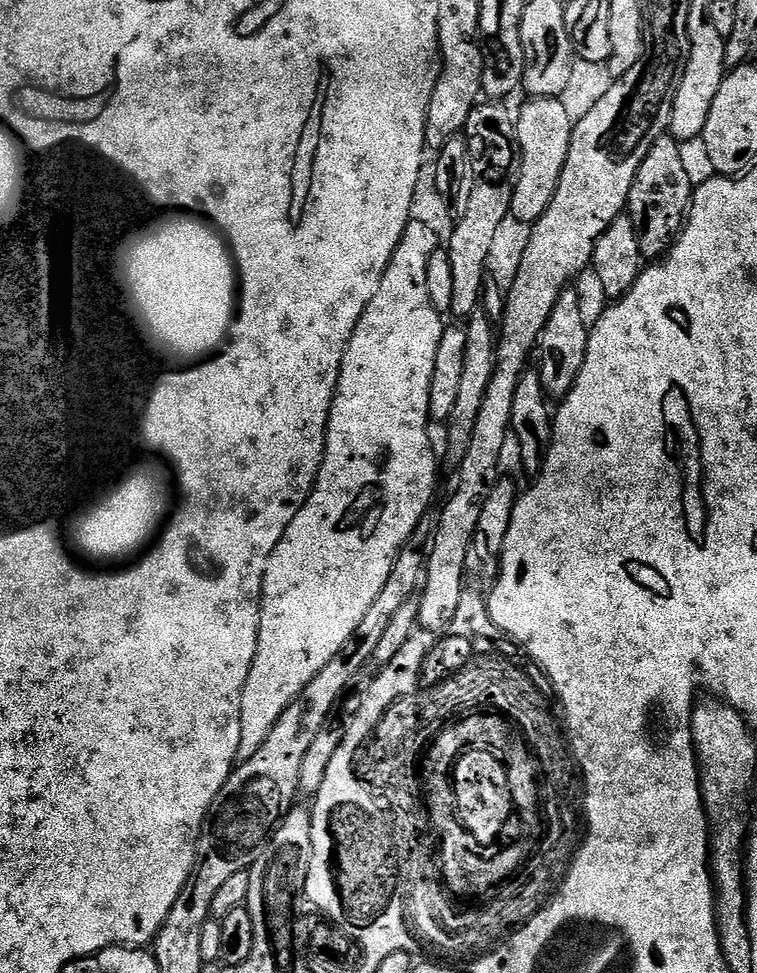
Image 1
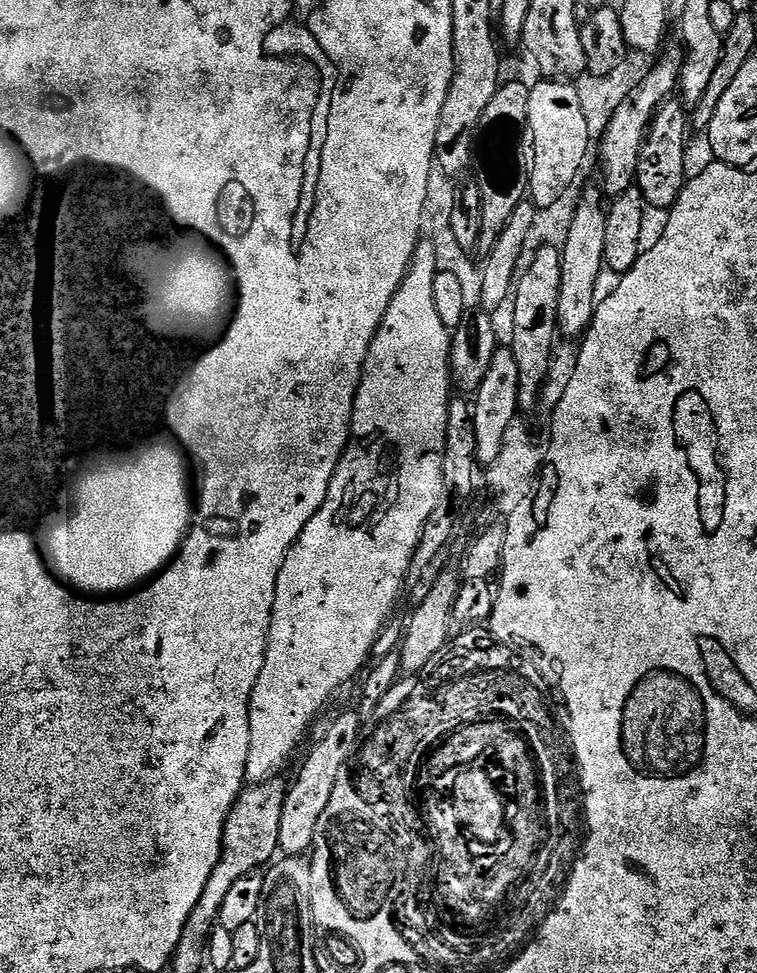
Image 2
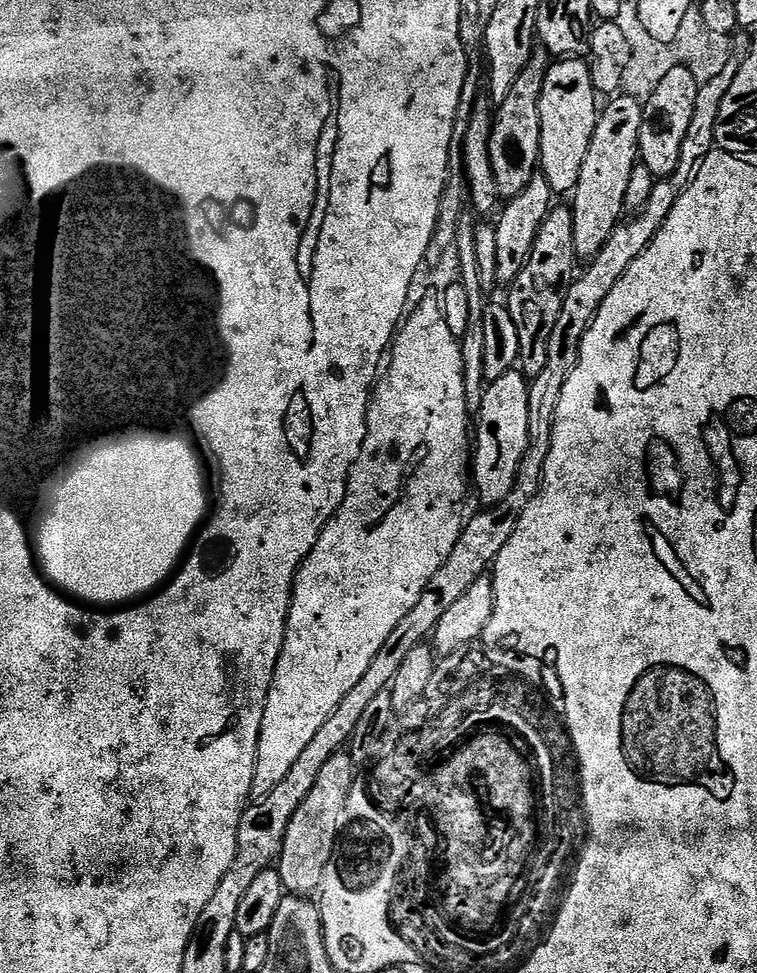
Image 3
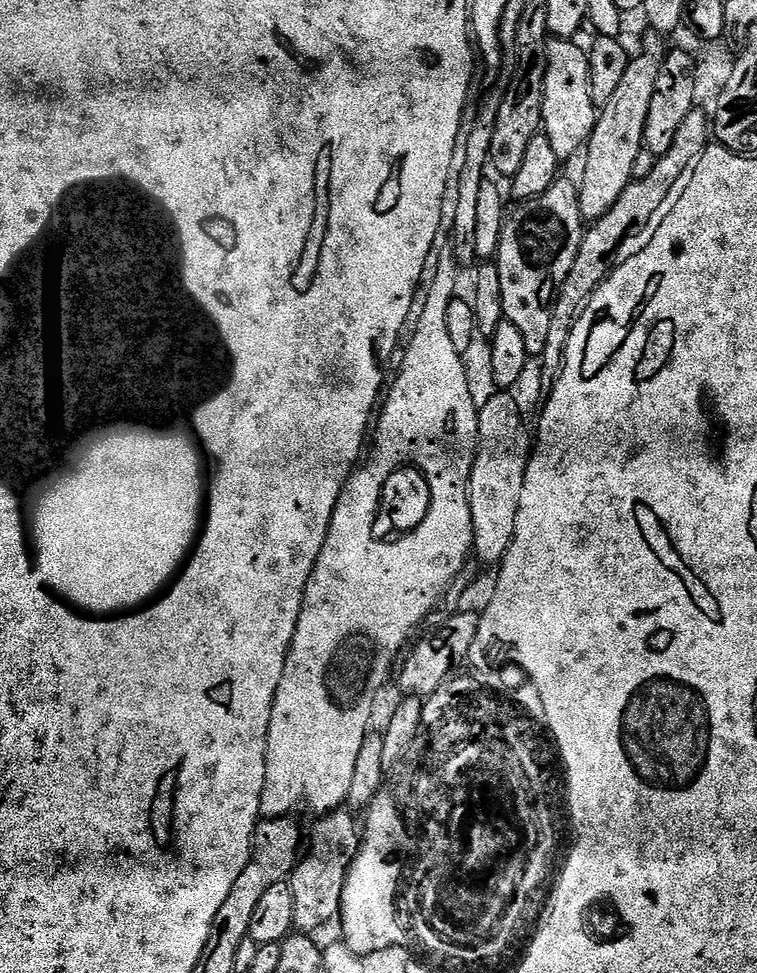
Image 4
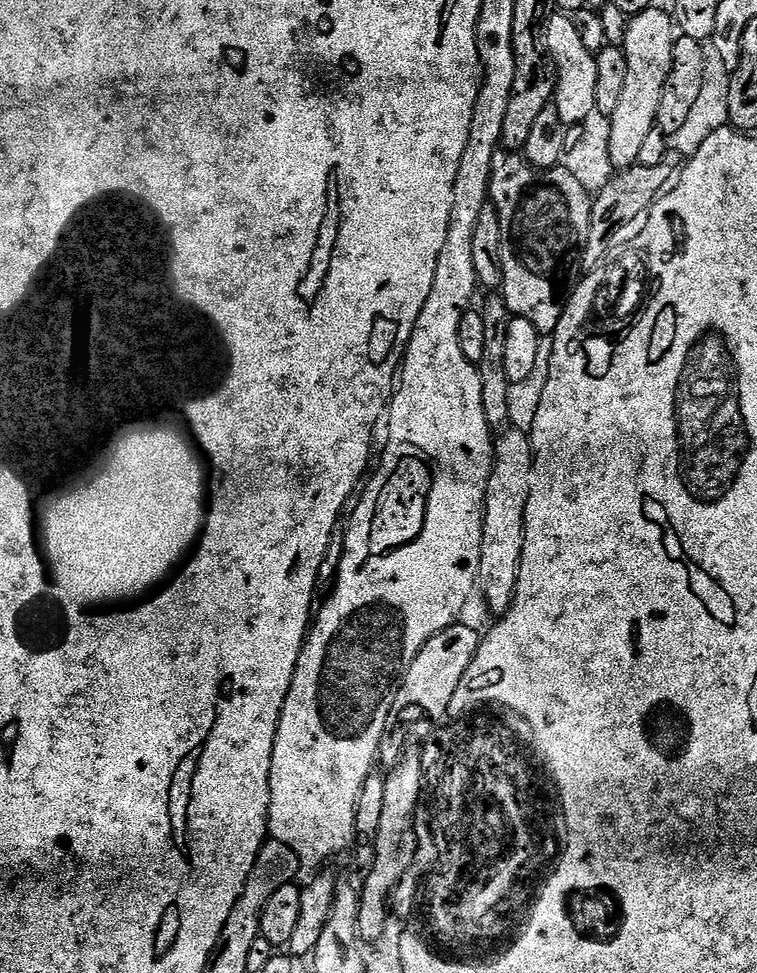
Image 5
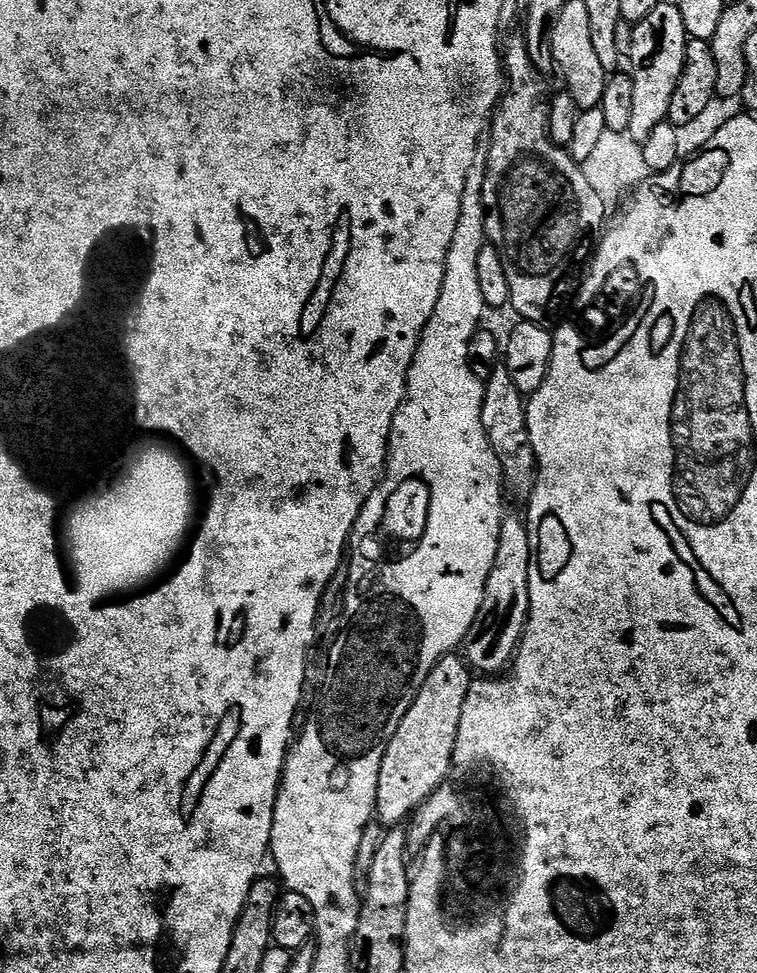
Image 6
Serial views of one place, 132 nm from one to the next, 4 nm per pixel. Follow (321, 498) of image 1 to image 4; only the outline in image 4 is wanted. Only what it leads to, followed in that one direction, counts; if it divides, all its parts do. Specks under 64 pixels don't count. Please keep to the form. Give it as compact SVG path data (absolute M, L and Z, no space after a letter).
M450 266L438 270L438 278L425 300L421 322L405 349L405 361L398 366L400 373L383 397L374 424L376 441L371 441L366 459L344 483L322 554L308 579L298 626L270 714L261 817L289 815L291 808L303 800L315 814L327 814L347 801L354 762L358 762L362 742L370 731L368 712L356 708L356 703L387 682L392 663L403 650L408 635L431 614L440 595L463 570L468 555L473 555L471 482L479 438L479 411L470 398L461 353L450 342L450 330L446 330L446 310L458 292L455 276Z

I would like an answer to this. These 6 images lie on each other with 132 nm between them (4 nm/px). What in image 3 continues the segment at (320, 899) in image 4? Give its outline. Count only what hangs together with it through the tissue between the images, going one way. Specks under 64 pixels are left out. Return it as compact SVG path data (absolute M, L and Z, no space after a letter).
M344 750L336 752L334 758L330 758L330 762L322 766L318 773L318 782L314 782L310 794L306 794L306 802L302 802L298 810L294 810L294 818L290 818L278 861L285 893L308 898L319 889L326 866L333 863L334 853L342 836L340 823L344 816L346 820L353 783L354 765L351 755Z

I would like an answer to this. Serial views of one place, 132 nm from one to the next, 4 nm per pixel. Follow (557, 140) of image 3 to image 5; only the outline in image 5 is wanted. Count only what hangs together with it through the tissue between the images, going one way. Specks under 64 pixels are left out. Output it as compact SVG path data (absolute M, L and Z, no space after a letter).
M557 14L548 23L548 53L556 66L556 94L554 107L569 126L583 125L584 119L596 111L594 89L598 87L598 66L593 49L588 49L580 28L573 17L568 14Z

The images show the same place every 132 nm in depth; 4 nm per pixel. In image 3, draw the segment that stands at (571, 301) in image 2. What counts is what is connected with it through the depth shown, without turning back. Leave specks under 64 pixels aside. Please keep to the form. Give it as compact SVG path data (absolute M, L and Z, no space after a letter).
M620 94L608 105L603 105L596 118L596 129L590 138L590 150L586 150L586 162L582 162L582 174L578 174L575 192L570 196L574 218L574 246L577 257L584 262L606 246L610 234L621 223L626 209L626 186L630 186L630 174L640 155L640 131L644 105L631 94Z

